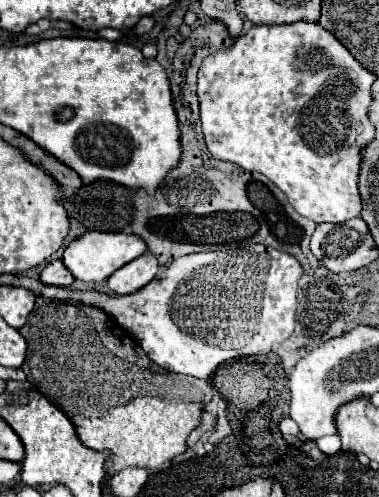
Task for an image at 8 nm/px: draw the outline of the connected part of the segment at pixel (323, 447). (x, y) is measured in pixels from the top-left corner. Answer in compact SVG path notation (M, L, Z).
M338 435L320 437L320 439L316 441L316 445L318 445L318 449L320 449L322 453L326 453L326 455L334 455L334 453L340 451L340 437L338 437Z

